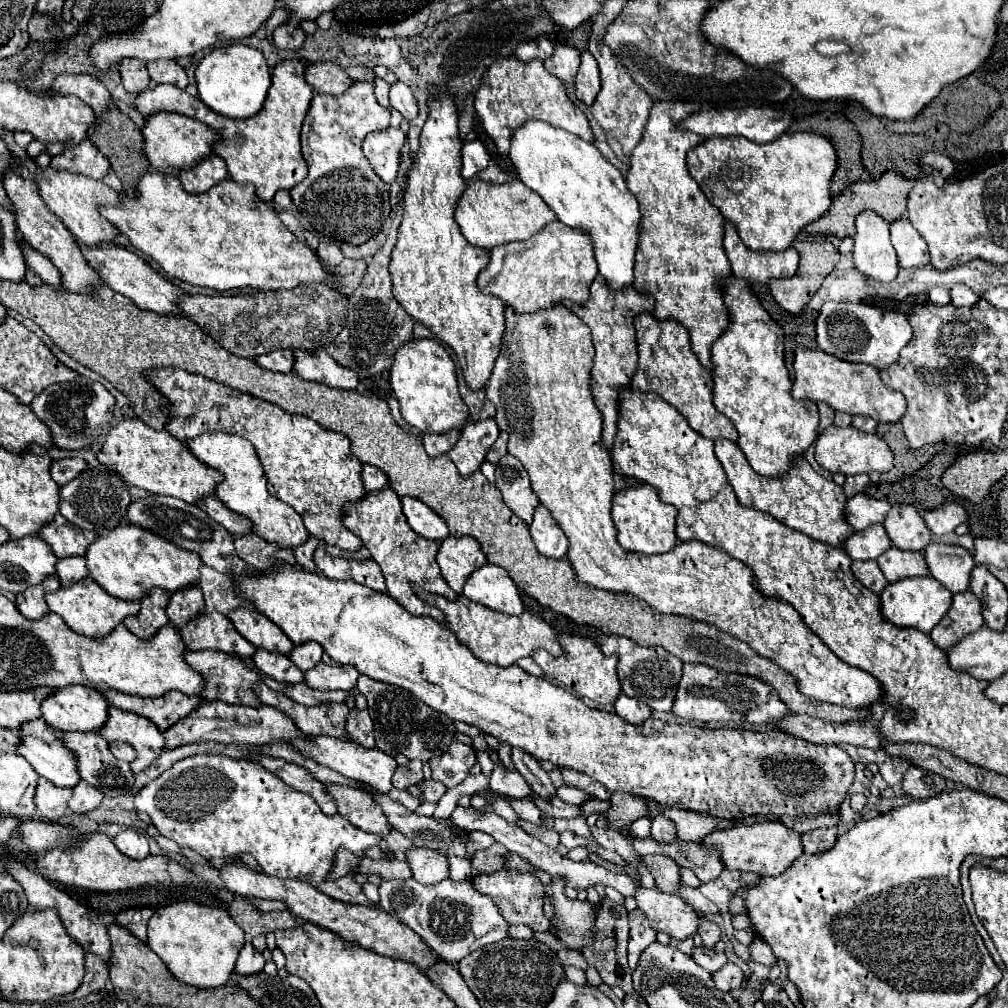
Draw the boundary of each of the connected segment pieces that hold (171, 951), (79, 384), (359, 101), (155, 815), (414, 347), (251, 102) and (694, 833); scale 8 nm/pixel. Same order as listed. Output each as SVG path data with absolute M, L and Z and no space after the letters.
M195 902L161 906L147 924L149 948L165 962L175 980L195 988L219 988L229 982L239 950L245 944L243 936L243 930L233 922L225 908Z
M77 376L73 382L61 382L47 386L33 402L31 410L35 416L47 424L51 432L51 442L57 448L63 450L79 450L95 442L101 432L107 428L111 416L113 416L115 398L107 392L107 388L99 382L87 380L83 376Z
M353 80L351 88L339 96L313 94L300 134L308 174L291 190L293 204L317 234L355 246L373 238L389 216L389 188L361 152L367 134L389 128L389 110L379 106L373 86L373 82Z
M197 754L175 762L137 792L135 806L151 816L161 836L195 850L205 860L247 852L257 858L267 876L307 874L315 886L327 878L339 846L363 858L369 846L381 842L379 836L353 826L339 814L325 816L309 794L283 784L259 764L227 756Z
M411 340L407 344L403 344L403 348L399 348L399 352L395 354L393 366L391 366L391 390L395 394L395 398L399 400L401 406L401 416L415 428L419 428L421 432L447 432L451 428L463 428L463 422L467 420L469 412L465 402L459 396L459 388L457 388L457 378L455 378L455 366L451 356L447 354L447 350L435 342L435 340Z
M229 44L213 50L207 54L195 70L197 78L197 88L199 88L199 98L213 108L215 112L229 116L229 118L249 118L255 116L265 98L267 97L269 86L271 86L271 72L269 66L263 58L263 54L251 46L245 44Z
M665 808L661 814L671 818L677 826L677 836L685 842L699 842L707 834L717 832L717 830L727 830L735 822L723 820L717 816L707 816L707 814L695 814L689 810L679 810L679 808Z

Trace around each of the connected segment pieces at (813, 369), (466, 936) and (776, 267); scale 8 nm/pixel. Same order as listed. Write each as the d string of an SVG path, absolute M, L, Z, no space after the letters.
M797 348L795 352L795 380L793 380L793 398L795 400L813 400L813 402L827 402L833 410L869 416L877 422L899 422L907 410L907 402L901 392L887 388L881 378L879 370L867 364L853 364L829 356L821 350Z
M413 878L389 880L379 886L379 906L413 928L425 944L447 962L459 962L467 954L503 940L507 936L507 922L489 896L479 894L469 880L441 880L439 884L419 884Z
M723 222L723 230L725 230L725 240L723 240L723 248L727 254L727 260L731 264L731 270L735 276L743 276L749 282L767 282L771 278L791 278L797 272L799 266L799 254L797 250L791 246L785 252L755 252L751 248L747 248L741 238L737 236L737 230L733 224Z

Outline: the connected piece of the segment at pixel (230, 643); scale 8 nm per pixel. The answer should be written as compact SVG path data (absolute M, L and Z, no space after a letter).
M211 612L211 614L199 614L197 618L191 618L183 628L179 628L179 634L187 648L191 650L221 650L221 652L235 652L239 656L253 656L255 646L245 640L231 620L225 614Z

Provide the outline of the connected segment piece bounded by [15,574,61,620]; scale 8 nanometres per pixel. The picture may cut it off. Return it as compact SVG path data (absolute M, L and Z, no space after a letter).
M57 574L47 576L47 580L43 580L43 584L35 584L35 588L27 588L23 592L17 594L17 610L31 620L41 618L47 612L47 604L45 604L45 594L55 592L59 588L59 578Z

